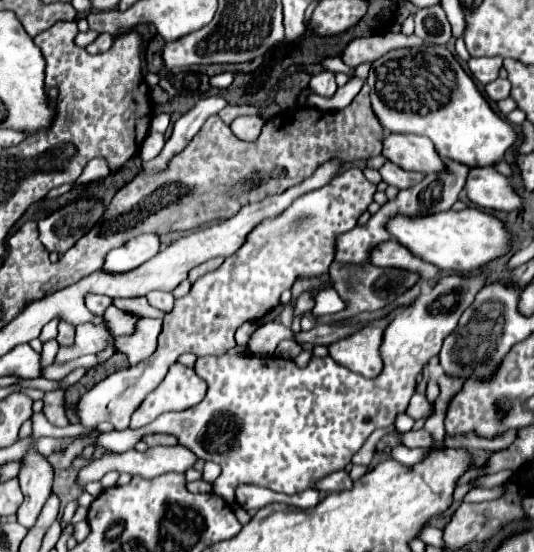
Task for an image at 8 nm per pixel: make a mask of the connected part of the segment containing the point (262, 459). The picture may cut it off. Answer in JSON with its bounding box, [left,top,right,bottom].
[98,274,490,504]

